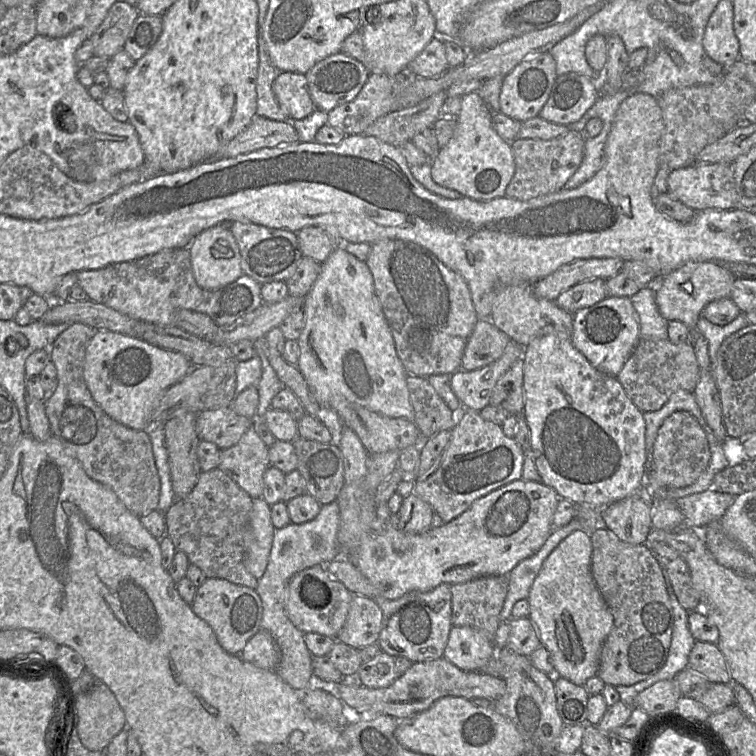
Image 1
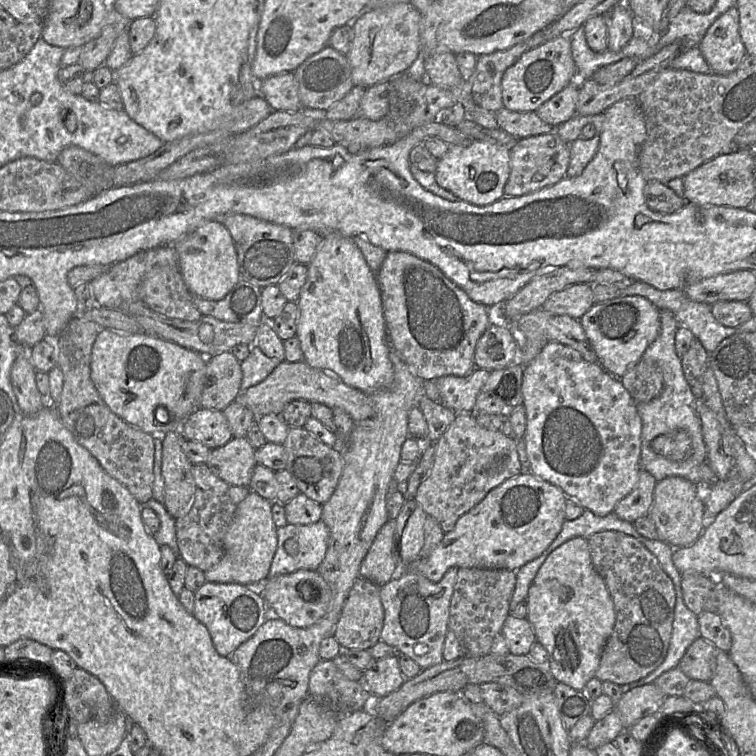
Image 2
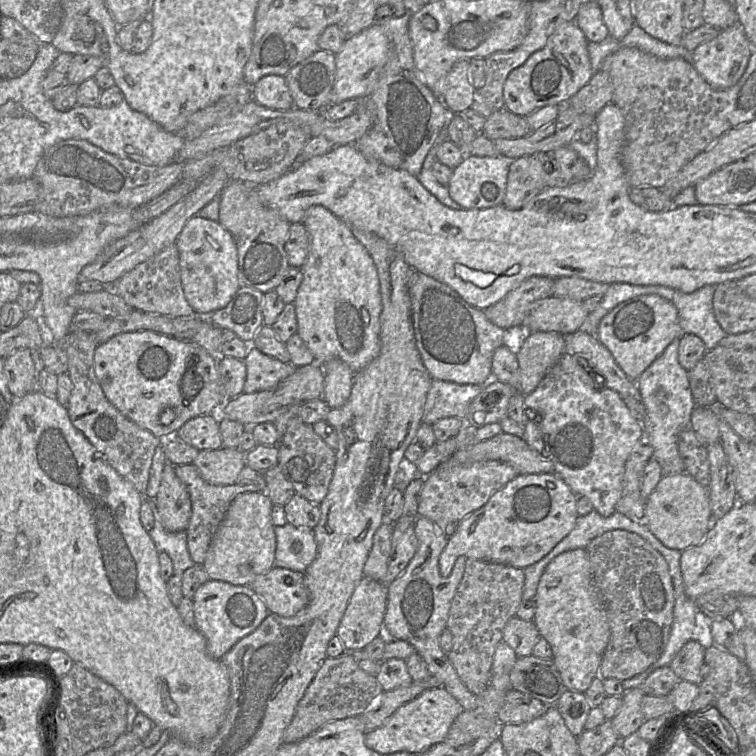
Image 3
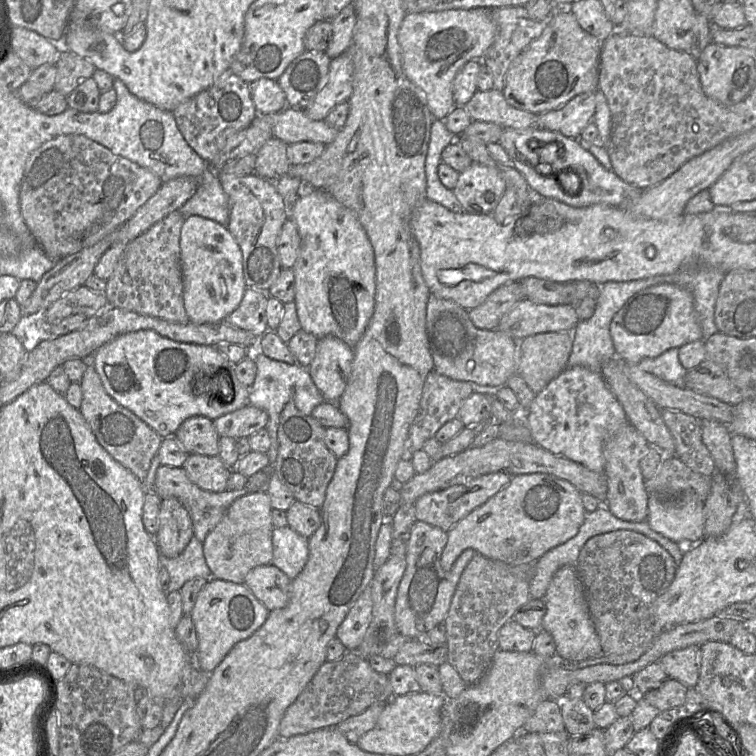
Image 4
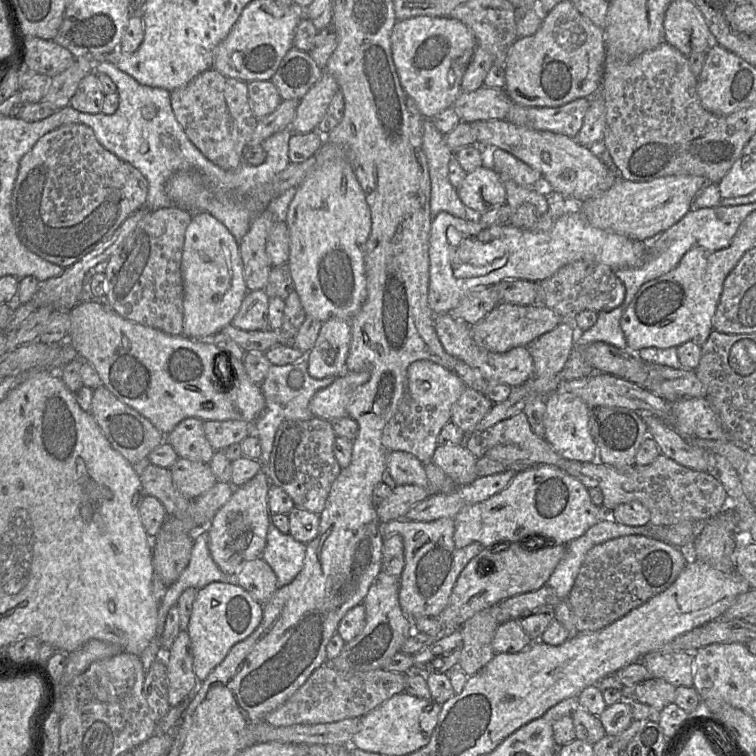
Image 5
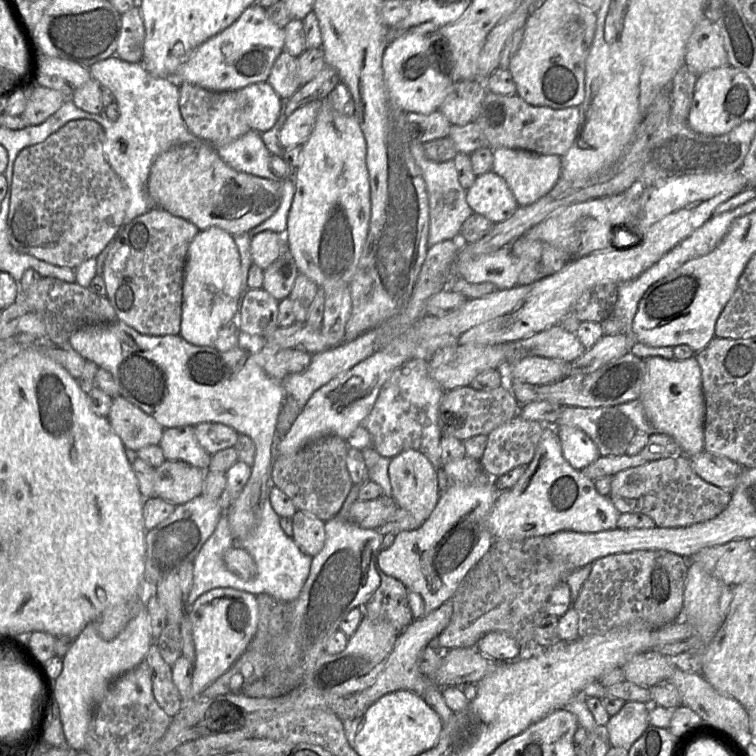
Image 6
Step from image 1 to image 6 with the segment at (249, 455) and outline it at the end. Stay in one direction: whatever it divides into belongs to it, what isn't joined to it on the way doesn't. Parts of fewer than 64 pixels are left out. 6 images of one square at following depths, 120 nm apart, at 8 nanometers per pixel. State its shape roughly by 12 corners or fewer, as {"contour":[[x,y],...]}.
{"contour":[[176,460],[154,469],[154,497],[201,495],[205,470]]}

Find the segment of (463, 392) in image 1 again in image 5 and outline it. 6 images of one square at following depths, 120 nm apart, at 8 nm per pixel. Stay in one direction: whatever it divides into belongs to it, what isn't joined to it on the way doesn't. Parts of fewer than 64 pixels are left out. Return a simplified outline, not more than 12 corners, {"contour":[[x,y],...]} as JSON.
{"contour":[[428,360],[382,432],[389,451],[432,462],[465,385]]}

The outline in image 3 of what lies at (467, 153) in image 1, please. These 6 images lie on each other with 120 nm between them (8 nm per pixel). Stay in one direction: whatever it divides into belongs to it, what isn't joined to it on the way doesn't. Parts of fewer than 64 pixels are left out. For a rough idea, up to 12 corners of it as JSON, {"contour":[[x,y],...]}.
{"contour":[[464,155],[446,185],[463,209],[502,204],[511,161]]}

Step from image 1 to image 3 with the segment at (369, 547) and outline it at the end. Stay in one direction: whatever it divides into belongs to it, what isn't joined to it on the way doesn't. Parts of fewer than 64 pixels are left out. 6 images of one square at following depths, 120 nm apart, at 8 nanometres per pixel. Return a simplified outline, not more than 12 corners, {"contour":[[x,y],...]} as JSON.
{"contour":[[555,473],[518,474],[462,519],[439,556],[524,569],[574,528]]}

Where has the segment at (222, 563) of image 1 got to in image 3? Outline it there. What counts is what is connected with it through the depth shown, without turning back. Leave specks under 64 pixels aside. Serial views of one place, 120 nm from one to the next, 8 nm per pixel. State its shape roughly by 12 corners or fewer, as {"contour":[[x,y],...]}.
{"contour":[[192,463],[176,476],[191,500],[185,530],[197,565],[232,501],[246,492],[266,492],[264,473],[247,485],[212,485]]}

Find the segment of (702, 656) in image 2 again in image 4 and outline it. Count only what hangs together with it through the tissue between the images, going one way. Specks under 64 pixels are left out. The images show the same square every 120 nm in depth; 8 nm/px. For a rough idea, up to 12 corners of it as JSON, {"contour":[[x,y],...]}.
{"contour":[[700,646],[662,656],[668,678],[688,689],[696,686]]}

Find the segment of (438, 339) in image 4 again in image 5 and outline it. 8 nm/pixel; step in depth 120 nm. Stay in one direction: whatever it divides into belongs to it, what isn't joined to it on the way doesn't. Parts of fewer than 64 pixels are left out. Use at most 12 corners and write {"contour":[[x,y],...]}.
{"contour":[[449,313],[434,317],[445,351],[487,382],[517,387],[533,378],[527,347],[502,353],[474,341]]}

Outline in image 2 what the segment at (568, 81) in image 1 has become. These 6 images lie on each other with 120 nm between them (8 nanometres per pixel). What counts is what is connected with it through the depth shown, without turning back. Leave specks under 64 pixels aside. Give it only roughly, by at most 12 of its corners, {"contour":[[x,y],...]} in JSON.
{"contour":[[569,83],[535,113],[557,127],[576,114],[579,88]]}

